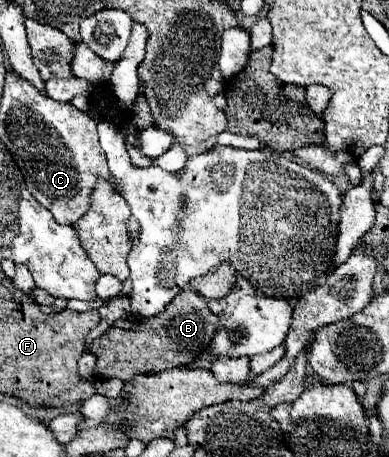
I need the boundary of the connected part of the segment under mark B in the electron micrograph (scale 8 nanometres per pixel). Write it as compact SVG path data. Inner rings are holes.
M185 289L165 307L165 311L161 311L161 315L137 319L133 329L111 327L105 335L95 339L89 347L97 357L95 377L117 377L121 381L131 381L139 373L157 373L173 367L187 367L197 361L209 347L215 329L217 317L207 307L207 301L203 301L203 297L191 289Z

